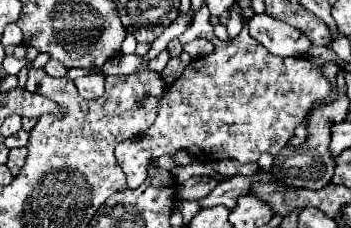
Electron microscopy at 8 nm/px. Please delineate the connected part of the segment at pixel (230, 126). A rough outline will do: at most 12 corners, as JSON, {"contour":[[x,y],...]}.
{"contour":[[242,28],[192,60],[140,142],[128,188],[162,154],[256,162],[330,94],[322,68]]}

